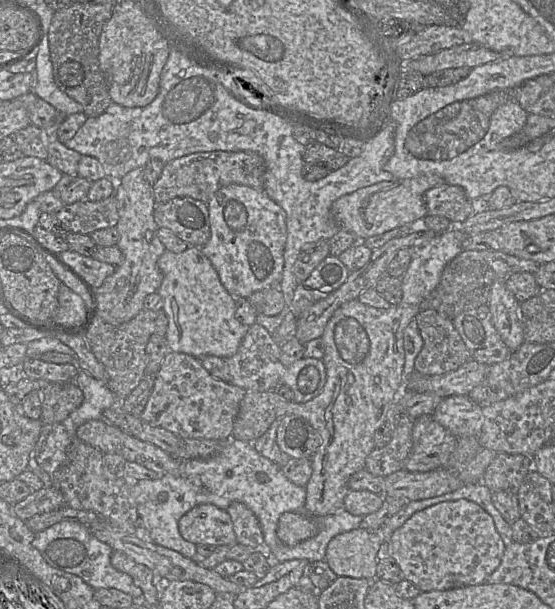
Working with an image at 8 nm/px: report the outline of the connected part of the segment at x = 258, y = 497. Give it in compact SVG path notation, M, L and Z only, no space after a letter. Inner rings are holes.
M230 439L216 455L207 459L181 461L179 474L166 474L156 480L139 480L131 482L131 495L137 504L139 515L139 532L152 542L177 551L183 556L200 562L205 557L197 554L196 544L186 541L179 532L178 522L189 510L200 504L213 504L227 510L232 502L246 505L259 520L264 548L275 562L305 559L310 563L325 559L330 540L338 534L360 527L364 516L353 515L344 508L337 512L315 517L317 533L295 546L284 545L277 537L279 518L286 512L305 513L306 487L289 481L282 468L258 453L252 442ZM166 493L164 502L157 502L157 495Z

